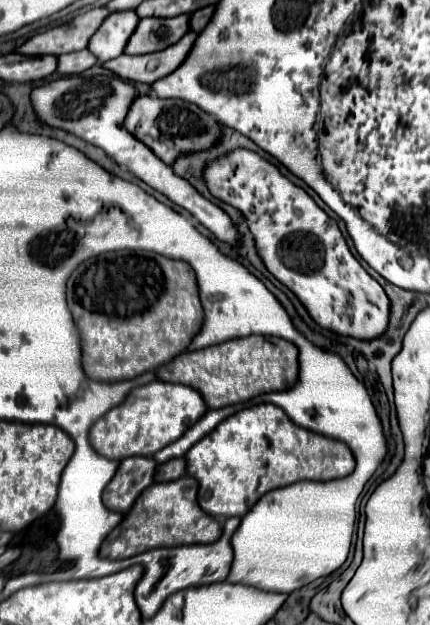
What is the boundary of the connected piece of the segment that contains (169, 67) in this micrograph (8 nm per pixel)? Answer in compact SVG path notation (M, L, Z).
M190 31L180 39L180 43L174 43L172 47L152 53L152 55L120 55L120 59L112 59L108 63L102 63L106 69L114 71L118 77L128 79L128 81L144 81L144 83L154 83L166 75L170 75L174 69L182 65L186 55L190 53L198 33Z

